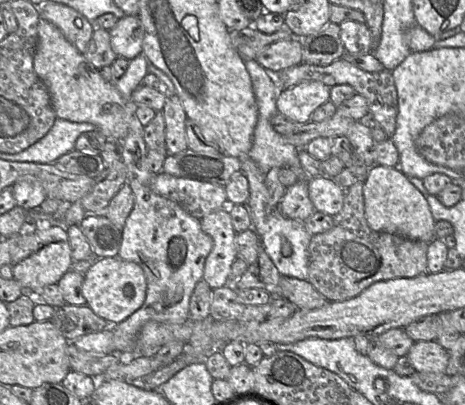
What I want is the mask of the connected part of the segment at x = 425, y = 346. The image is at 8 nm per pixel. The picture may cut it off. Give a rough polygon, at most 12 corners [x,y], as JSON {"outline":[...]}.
{"outline":[[416,341],[407,357],[418,372],[445,373],[448,350]]}

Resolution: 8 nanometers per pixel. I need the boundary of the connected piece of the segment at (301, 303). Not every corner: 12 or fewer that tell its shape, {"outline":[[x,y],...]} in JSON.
{"outline":[[280,277],[283,295],[298,309],[329,300],[307,280]]}

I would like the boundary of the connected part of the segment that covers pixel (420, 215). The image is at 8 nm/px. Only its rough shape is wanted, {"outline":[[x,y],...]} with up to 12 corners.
{"outline":[[374,165],[363,187],[374,231],[430,243],[434,220],[398,167]]}

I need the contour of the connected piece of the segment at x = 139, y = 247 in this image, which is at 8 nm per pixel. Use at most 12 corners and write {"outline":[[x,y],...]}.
{"outline":[[144,126],[121,142],[135,202],[118,257],[143,269],[140,309],[111,326],[136,352],[148,321],[183,324],[213,240],[151,189]]}

